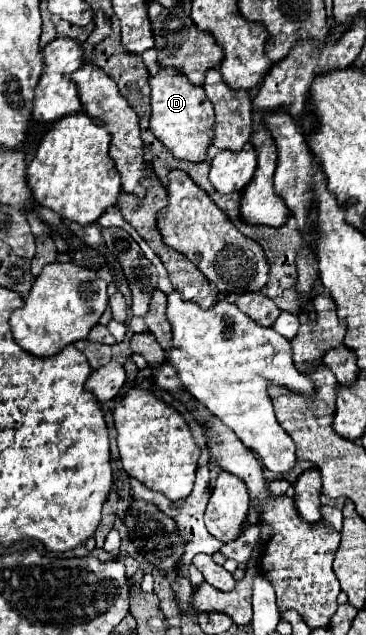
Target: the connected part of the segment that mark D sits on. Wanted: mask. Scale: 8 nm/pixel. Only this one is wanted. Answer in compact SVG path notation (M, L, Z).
M161 68L149 78L151 84L151 132L179 160L205 162L207 148L213 144L213 106L201 86L191 86L185 74L173 68Z

